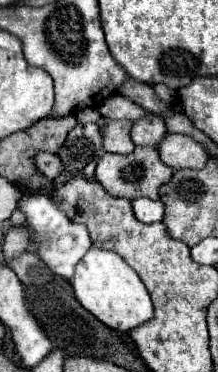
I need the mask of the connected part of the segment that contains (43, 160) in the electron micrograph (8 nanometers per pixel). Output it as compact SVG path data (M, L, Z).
M38 153L38 155L34 157L34 163L36 163L36 167L38 167L48 179L52 179L52 181L62 173L62 161L58 159L58 155Z

